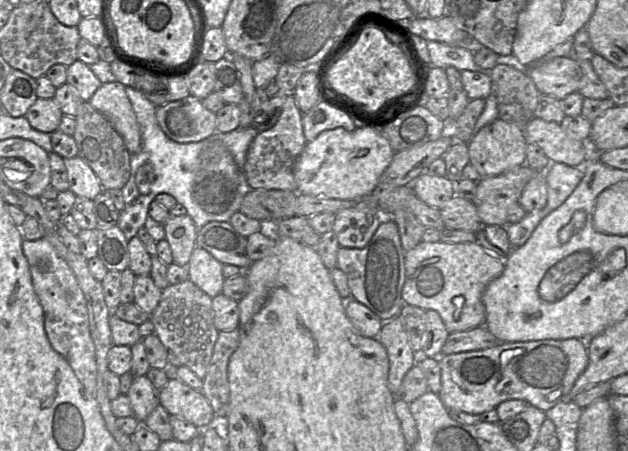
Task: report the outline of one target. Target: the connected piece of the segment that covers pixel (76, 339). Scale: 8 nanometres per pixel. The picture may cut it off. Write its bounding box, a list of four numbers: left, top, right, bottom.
[22,238,97,396]

